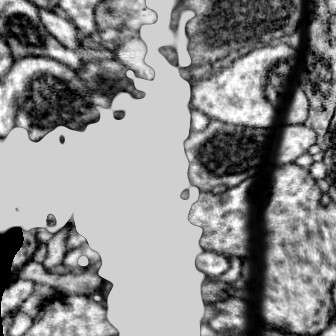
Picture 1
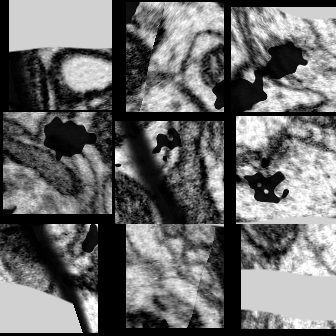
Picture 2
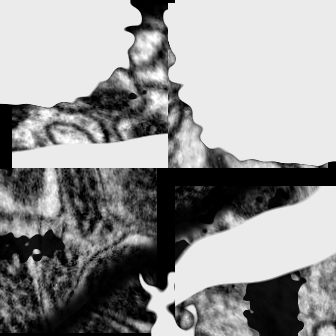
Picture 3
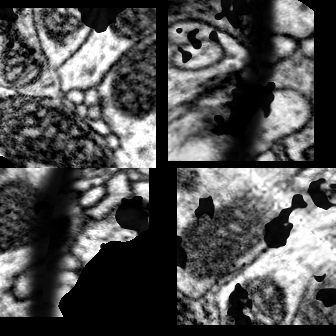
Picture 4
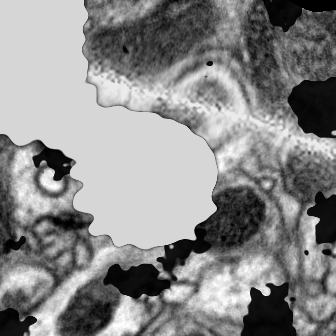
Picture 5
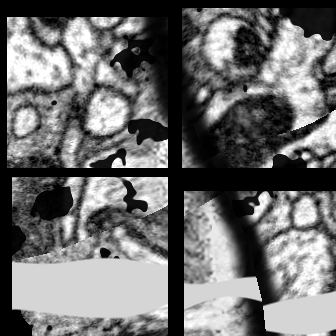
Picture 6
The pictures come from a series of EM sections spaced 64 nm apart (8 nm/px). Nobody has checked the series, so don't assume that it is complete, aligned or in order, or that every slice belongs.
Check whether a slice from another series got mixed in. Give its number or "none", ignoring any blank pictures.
2

